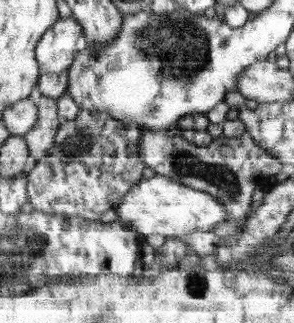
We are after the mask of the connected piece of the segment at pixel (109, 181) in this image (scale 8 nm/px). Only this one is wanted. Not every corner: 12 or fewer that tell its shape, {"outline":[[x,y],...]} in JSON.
{"outline":[[108,112],[62,118],[30,202],[98,220],[144,180]]}

